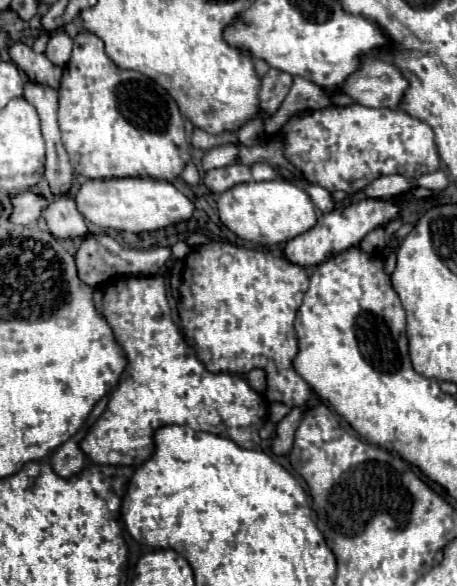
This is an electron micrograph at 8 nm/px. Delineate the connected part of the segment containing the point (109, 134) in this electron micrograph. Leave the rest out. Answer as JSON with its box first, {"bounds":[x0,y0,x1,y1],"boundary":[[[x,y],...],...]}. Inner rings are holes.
{"bounds":[58,31,190,181],"boundary":[[[90,31],[74,37],[74,49],[58,89],[62,143],[76,173],[86,179],[152,177],[174,181],[190,161],[184,117],[164,87],[138,71],[124,71],[106,55],[104,43]]]}

